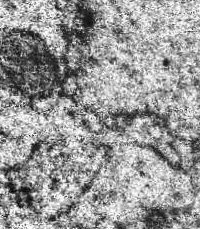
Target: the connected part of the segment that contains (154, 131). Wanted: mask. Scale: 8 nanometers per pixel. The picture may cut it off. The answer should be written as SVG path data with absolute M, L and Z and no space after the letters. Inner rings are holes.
M134 114L126 124L126 134L142 146L152 146L160 150L170 162L178 162L178 156L172 148L172 136L160 118L154 114Z

